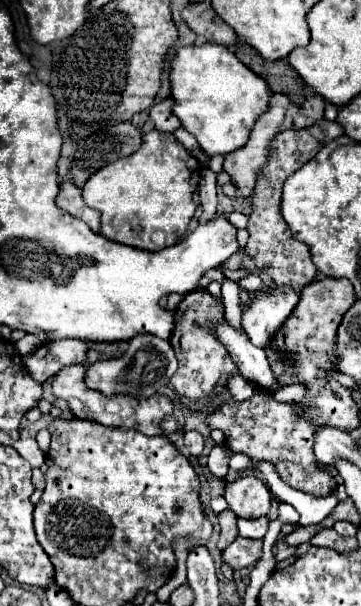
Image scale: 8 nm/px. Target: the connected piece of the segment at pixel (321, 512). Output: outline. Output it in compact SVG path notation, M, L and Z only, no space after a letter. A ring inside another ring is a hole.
M260 462L258 466L258 472L268 480L268 486L270 490L274 492L276 498L280 498L282 502L294 506L300 514L300 526L312 526L312 524L320 524L332 510L334 506L338 504L338 498L336 494L330 494L330 496L324 496L324 498L316 498L316 496L310 496L310 494L304 494L300 490L294 490L294 488L288 488L280 478L278 478L278 472L272 464L266 464L266 462Z

